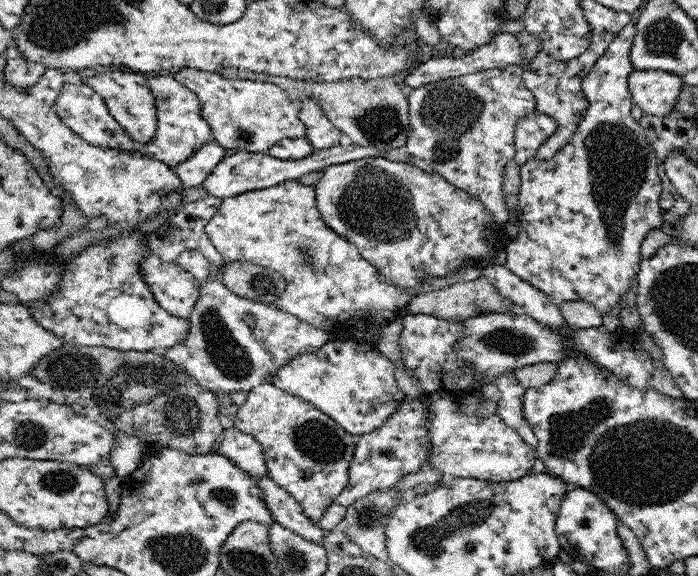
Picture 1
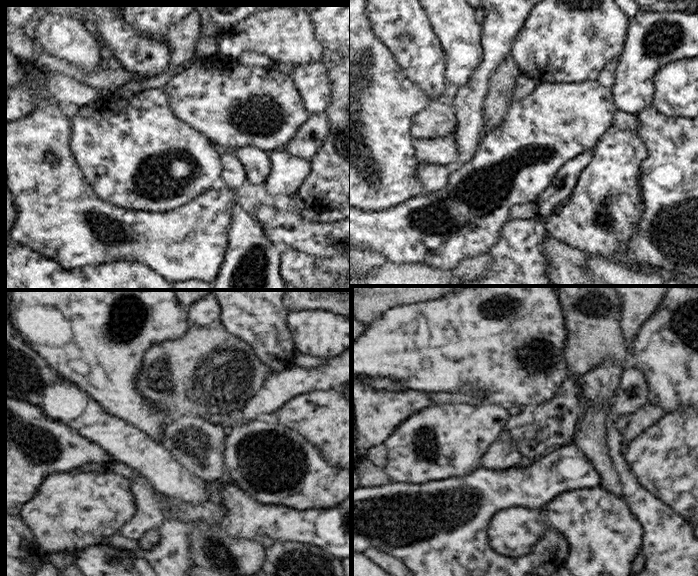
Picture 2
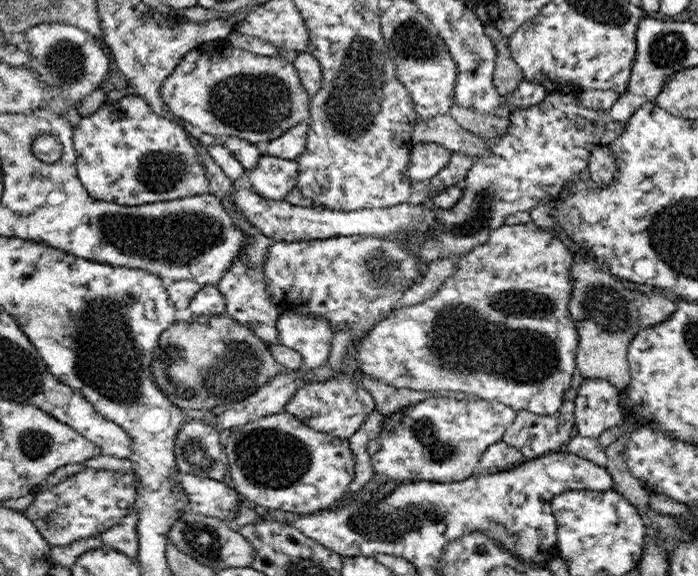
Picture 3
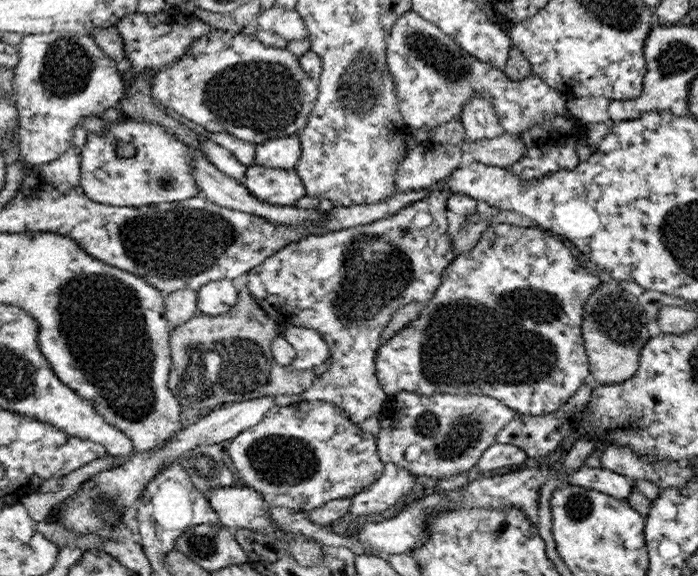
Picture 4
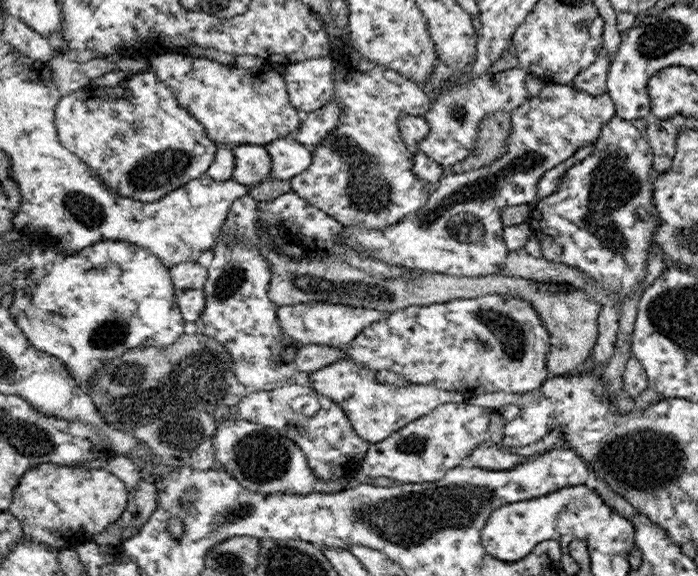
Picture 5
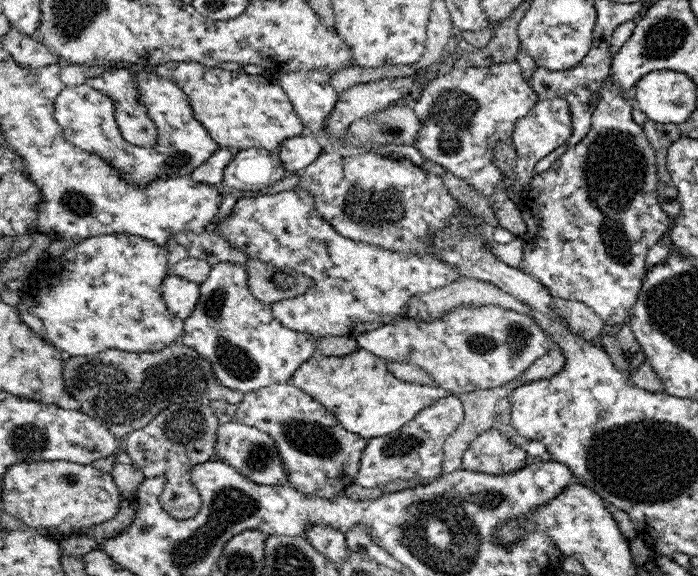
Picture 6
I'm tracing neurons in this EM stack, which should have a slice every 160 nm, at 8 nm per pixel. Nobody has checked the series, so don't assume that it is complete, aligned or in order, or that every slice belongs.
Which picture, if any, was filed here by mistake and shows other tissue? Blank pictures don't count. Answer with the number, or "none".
none

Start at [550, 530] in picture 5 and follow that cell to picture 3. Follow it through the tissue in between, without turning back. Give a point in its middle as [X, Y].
[602, 535]

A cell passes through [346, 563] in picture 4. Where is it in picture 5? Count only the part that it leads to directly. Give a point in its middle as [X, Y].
[297, 573]

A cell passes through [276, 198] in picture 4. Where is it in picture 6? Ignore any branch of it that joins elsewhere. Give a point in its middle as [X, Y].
[298, 153]

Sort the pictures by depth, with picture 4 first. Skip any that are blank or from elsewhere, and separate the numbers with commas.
4, 3, 2, 5, 6, 1

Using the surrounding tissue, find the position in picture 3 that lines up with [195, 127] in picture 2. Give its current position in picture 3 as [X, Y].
[189, 120]

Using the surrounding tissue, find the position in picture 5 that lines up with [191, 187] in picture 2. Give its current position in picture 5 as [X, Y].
[185, 180]

